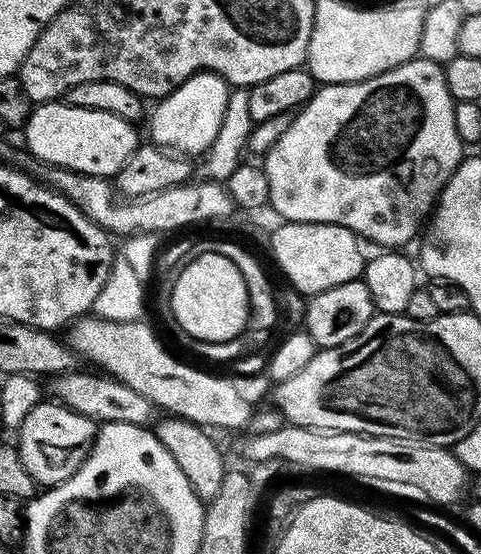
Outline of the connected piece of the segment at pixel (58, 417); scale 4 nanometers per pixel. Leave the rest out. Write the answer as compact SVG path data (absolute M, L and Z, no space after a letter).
M39 403L34 406L18 430L18 448L22 463L26 463L26 471L34 475L36 484L40 487L60 485L70 479L70 475L74 475L88 458L92 442L96 440L97 422L66 408L63 403L55 404Z

